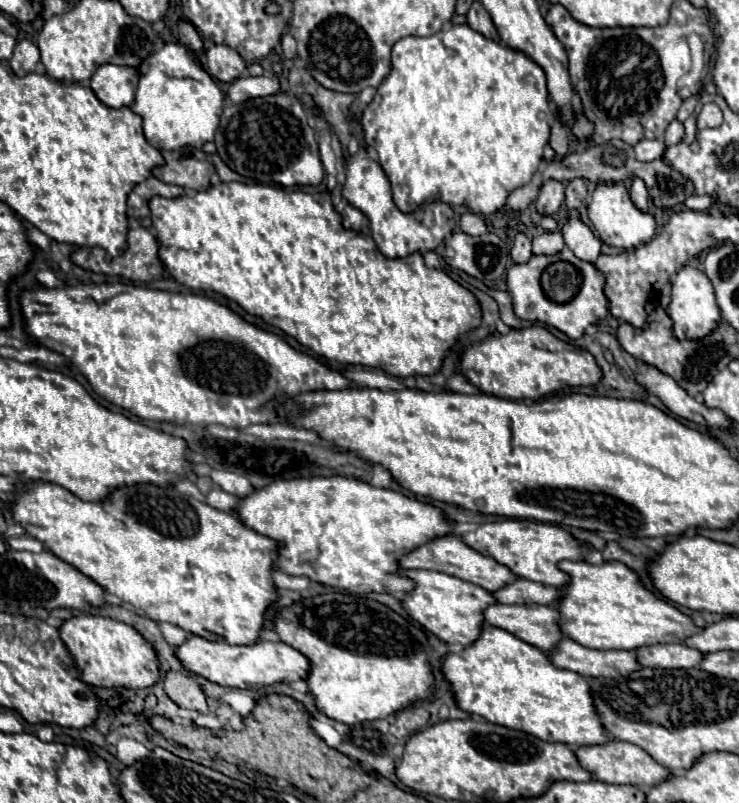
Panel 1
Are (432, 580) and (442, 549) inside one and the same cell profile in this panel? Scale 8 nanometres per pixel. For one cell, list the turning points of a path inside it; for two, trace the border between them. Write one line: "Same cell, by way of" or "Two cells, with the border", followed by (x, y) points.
Two cells, with the border (399, 568), (439, 571), (440, 573), (453, 575), (458, 577), (458, 579), (478, 585), (478, 587), (491, 592)

